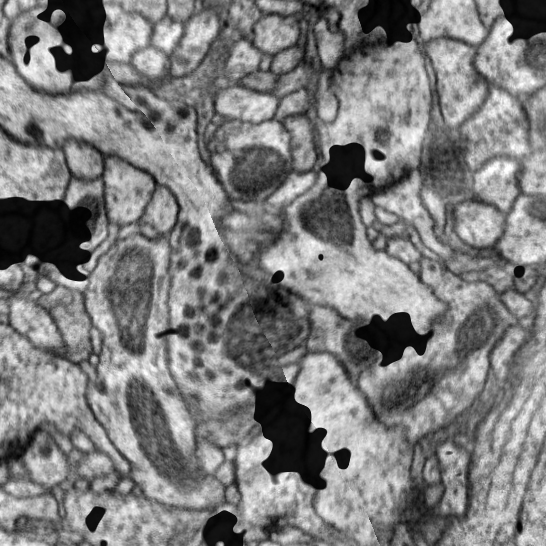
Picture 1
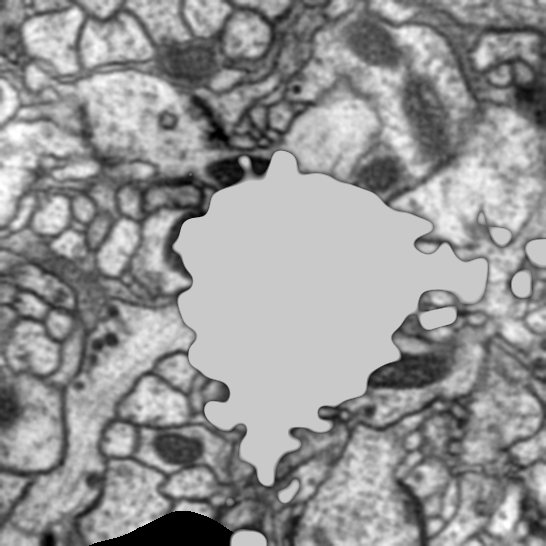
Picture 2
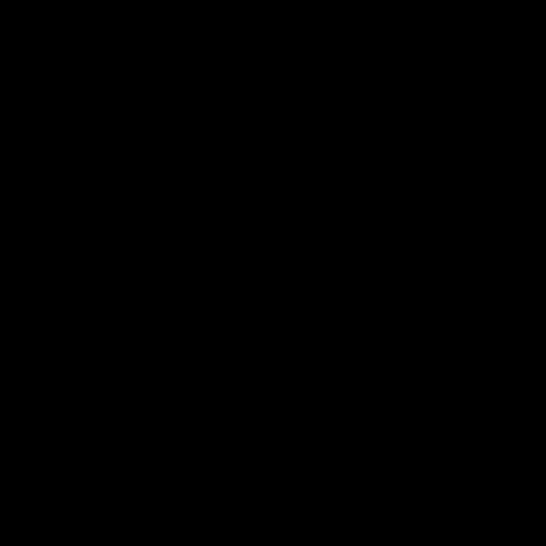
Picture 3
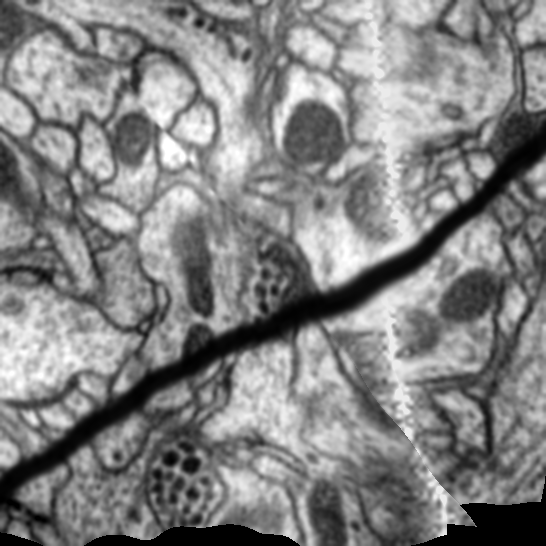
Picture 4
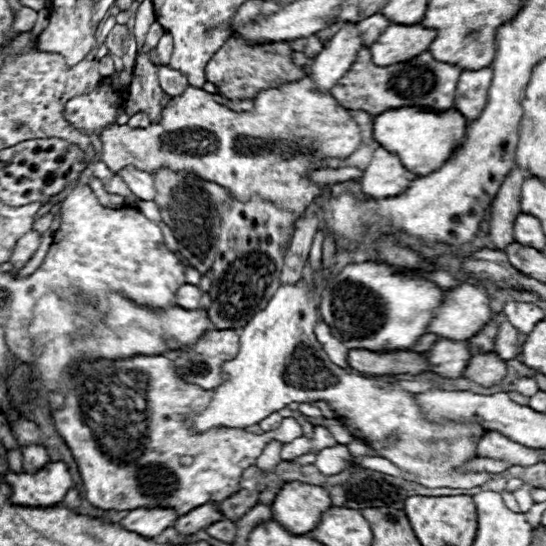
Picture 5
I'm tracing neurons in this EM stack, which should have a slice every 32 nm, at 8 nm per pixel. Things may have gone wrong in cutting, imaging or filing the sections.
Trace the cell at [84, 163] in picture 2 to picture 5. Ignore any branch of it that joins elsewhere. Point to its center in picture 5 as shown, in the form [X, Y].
[528, 387]

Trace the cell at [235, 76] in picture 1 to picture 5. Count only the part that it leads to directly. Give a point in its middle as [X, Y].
[523, 316]

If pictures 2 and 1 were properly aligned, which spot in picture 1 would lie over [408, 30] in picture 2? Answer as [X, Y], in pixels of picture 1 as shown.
[481, 367]

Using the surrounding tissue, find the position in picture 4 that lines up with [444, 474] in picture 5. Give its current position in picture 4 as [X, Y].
[499, 77]

